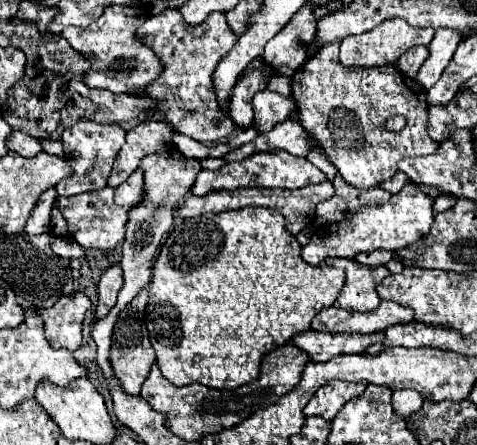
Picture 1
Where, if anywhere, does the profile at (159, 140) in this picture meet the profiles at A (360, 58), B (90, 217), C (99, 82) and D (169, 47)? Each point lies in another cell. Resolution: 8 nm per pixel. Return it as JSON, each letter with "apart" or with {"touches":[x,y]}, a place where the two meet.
{"A":"apart","B":{"touches":[125,180]},"C":"apart","D":{"touches":[169,124]}}

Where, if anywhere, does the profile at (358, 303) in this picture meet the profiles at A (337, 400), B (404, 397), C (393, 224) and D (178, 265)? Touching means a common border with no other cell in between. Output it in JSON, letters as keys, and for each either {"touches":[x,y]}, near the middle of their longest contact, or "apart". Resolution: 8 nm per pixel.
{"A":"apart","B":"apart","C":{"touches":[340,256]},"D":{"touches":[344,274]}}

